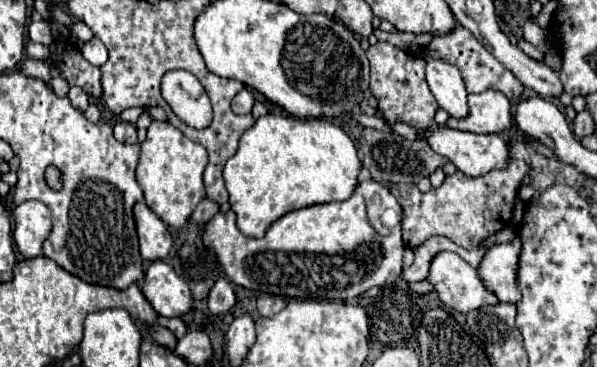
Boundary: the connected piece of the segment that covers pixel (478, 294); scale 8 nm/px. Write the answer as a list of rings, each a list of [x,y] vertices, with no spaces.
[[[455,252],[435,254],[427,282],[433,284],[433,292],[445,306],[463,314],[485,304],[497,304],[497,298],[485,290],[483,282],[477,278],[475,268],[463,262]]]

